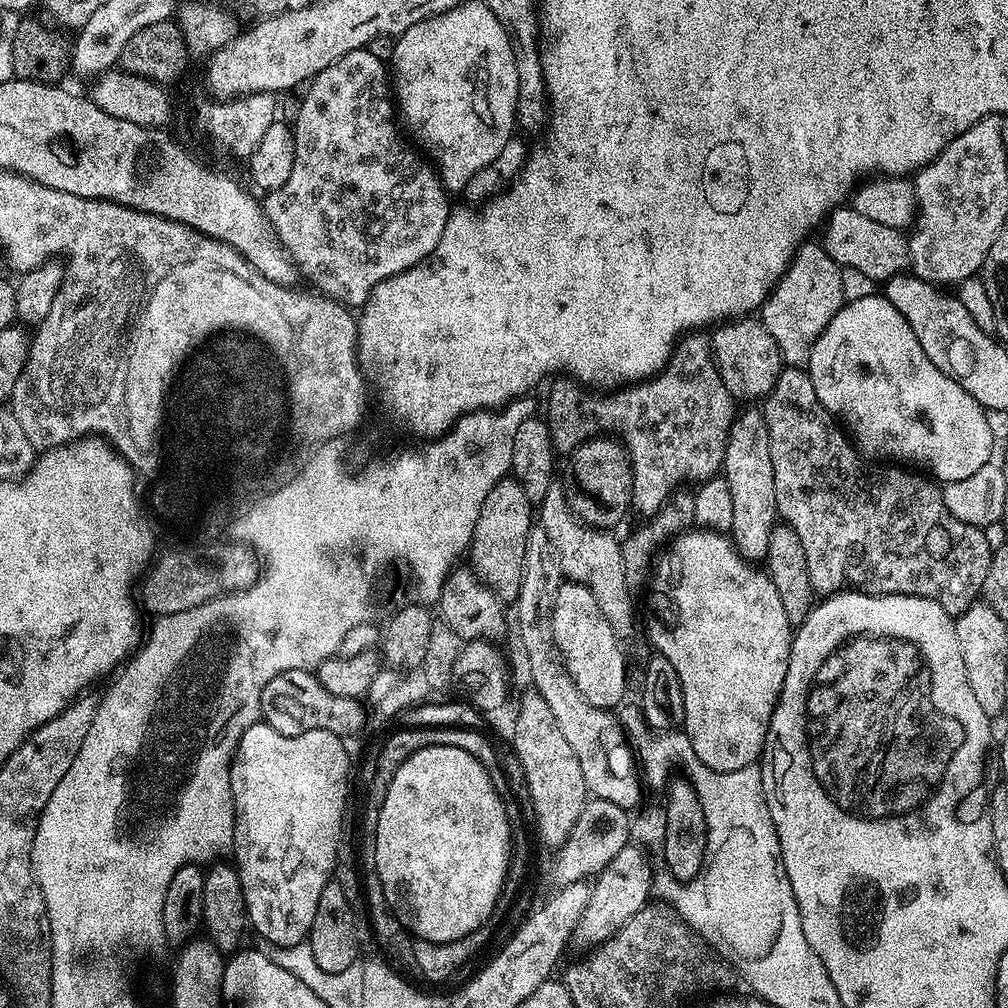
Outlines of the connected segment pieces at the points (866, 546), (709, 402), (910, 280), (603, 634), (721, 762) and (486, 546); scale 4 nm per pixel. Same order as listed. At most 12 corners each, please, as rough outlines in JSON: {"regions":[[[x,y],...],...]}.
{"regions":[[[781,368],[763,401],[776,511],[813,593],[921,596],[953,618],[985,529],[931,479],[865,462]],[[703,331],[655,376],[548,386],[553,449],[611,434],[653,516],[724,467],[738,407]],[[915,274],[882,295],[959,384],[980,384],[988,344],[959,298]],[[561,583],[556,649],[582,698],[625,699],[622,640],[586,586]],[[727,535],[650,572],[648,640],[715,772],[764,750],[794,626]],[[515,478],[486,494],[470,567],[501,601],[522,582],[534,506]]]}

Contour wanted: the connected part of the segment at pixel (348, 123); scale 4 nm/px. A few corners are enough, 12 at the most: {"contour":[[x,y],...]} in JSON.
{"contour":[[366,48],[312,77],[263,197],[352,310],[431,254],[450,196]]}

